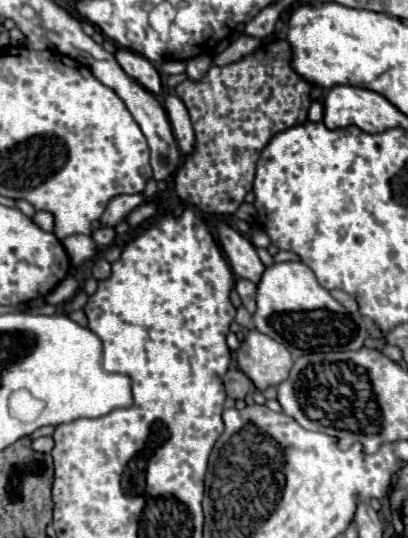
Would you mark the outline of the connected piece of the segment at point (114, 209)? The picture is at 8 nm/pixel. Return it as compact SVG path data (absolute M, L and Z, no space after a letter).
M135 194L135 196L115 196L115 200L111 200L109 208L101 216L101 224L103 226L115 226L115 224L119 224L121 220L125 220L125 216L131 210L135 210L143 202L145 202L145 196L143 194Z

